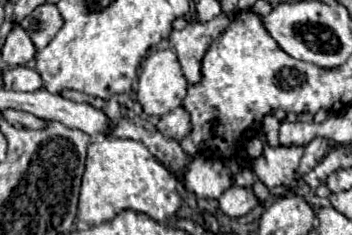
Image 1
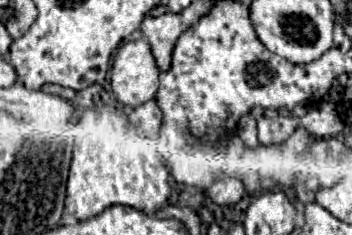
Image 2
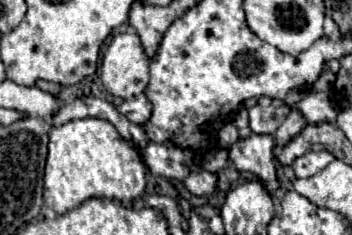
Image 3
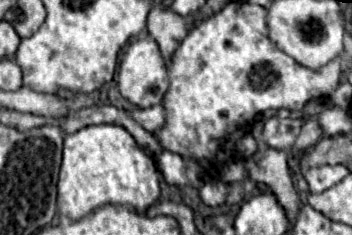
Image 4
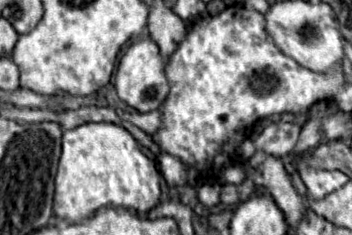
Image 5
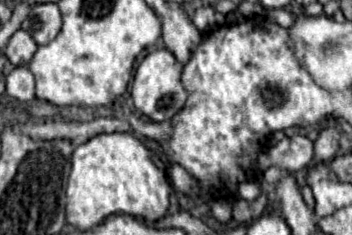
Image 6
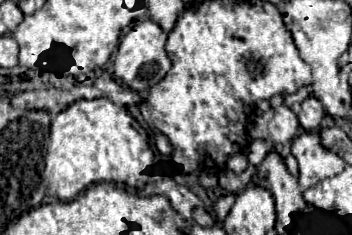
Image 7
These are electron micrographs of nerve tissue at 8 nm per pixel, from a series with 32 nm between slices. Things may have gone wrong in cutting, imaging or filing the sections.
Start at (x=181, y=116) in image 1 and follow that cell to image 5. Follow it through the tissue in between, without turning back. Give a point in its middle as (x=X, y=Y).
(x=150, y=124)

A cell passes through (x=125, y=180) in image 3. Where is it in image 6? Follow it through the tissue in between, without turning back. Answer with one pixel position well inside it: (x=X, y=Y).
(x=112, y=174)

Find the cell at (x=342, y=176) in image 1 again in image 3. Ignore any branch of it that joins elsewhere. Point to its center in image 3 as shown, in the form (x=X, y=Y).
(x=309, y=164)

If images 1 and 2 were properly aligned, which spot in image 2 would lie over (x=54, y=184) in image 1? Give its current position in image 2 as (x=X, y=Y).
(x=41, y=179)

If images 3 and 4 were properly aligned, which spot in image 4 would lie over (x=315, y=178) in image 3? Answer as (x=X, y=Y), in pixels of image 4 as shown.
(x=329, y=191)

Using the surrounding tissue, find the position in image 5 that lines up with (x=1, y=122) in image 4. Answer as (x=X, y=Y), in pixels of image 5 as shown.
(x=0, y=115)

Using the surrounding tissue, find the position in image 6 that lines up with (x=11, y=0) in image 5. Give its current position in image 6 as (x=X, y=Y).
(x=30, y=12)

